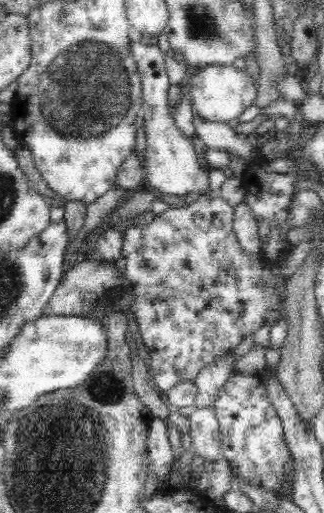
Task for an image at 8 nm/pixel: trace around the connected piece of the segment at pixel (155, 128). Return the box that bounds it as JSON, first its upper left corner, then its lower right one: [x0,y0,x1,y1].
[129,35,211,196]

